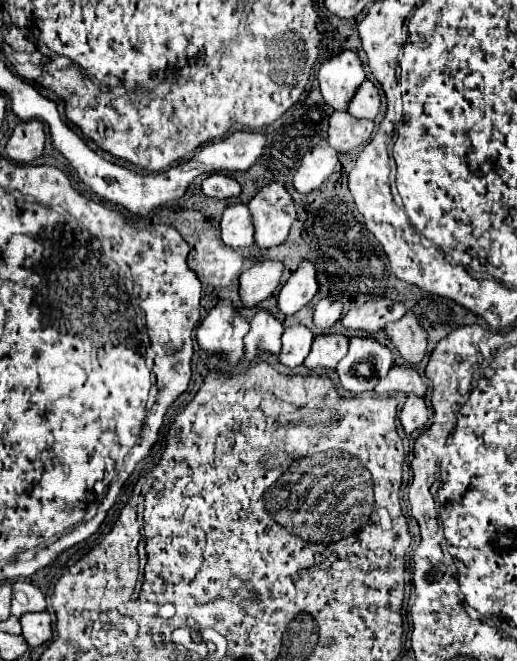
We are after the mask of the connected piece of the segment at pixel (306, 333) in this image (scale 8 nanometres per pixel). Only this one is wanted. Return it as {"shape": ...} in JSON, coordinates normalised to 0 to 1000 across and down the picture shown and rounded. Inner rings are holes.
{"shape":[[[584,492],[557,495],[545,507],[545,531],[538,537],[542,549],[561,558],[584,552],[588,540],[600,534],[603,513],[607,513],[607,507],[596,495],[584,495]]]}

